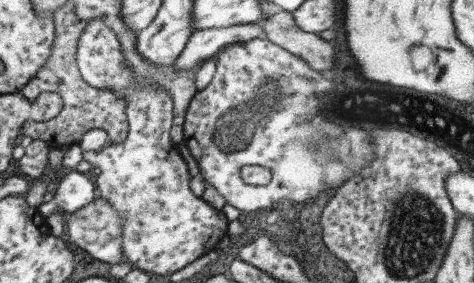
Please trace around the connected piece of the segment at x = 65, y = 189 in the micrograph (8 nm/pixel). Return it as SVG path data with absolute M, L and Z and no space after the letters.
M72 171L62 176L53 194L56 206L62 212L76 212L84 208L98 196L93 177L79 171Z

